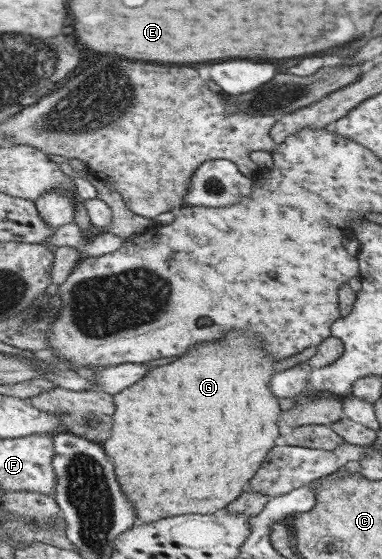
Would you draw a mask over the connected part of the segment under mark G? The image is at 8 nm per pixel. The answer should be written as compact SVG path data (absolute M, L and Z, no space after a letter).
M245 331L229 333L217 345L197 345L185 357L152 367L137 383L113 396L112 433L102 445L109 461L117 465L117 481L121 481L123 493L133 501L139 521L145 523L187 513L218 513L256 476L263 457L271 452L279 435L278 397L269 389L270 377L276 374L275 361L261 347L261 339Z

